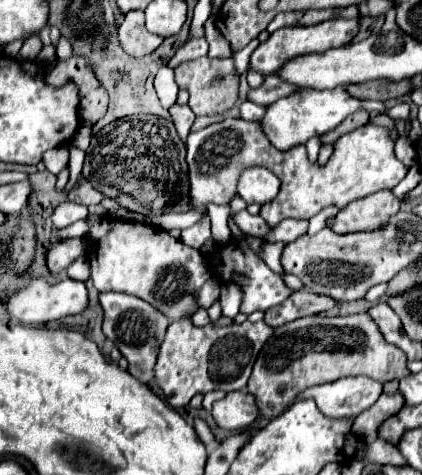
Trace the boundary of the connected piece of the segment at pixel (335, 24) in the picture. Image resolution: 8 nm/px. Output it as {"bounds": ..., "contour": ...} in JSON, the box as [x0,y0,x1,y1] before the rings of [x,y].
{"bounds":[250,18,358,76],"contour":[[[338,18],[338,20],[326,20],[320,22],[316,26],[292,26],[292,28],[280,28],[274,34],[270,34],[270,38],[266,42],[262,42],[252,58],[250,58],[250,68],[268,76],[280,70],[280,64],[288,62],[294,56],[300,54],[310,54],[310,52],[324,52],[330,48],[340,48],[352,42],[352,38],[358,34],[358,18],[346,20],[346,18]]]}

